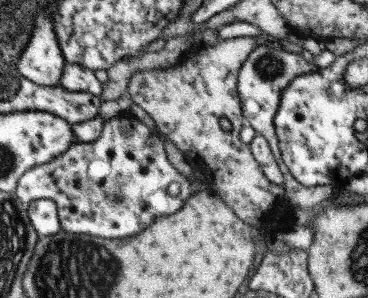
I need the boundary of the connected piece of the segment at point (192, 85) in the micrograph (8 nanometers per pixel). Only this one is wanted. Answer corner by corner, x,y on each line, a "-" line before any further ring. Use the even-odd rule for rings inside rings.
238,36
218,40
218,44
204,47
186,60
178,60
168,68
144,68
136,71
128,79
125,94
131,102
138,105
154,121
156,129
184,155
186,163
198,170
206,182
215,190
218,196
228,205
232,212
250,227
263,229
266,227
266,213
270,211
276,201
284,199
284,190
281,185
275,185
266,180
258,164
253,160
247,144
239,139
239,131
244,126
241,114
236,83
240,65
248,57
248,53
256,47
254,37
-
224,117
232,128
224,132
218,125
218,119

